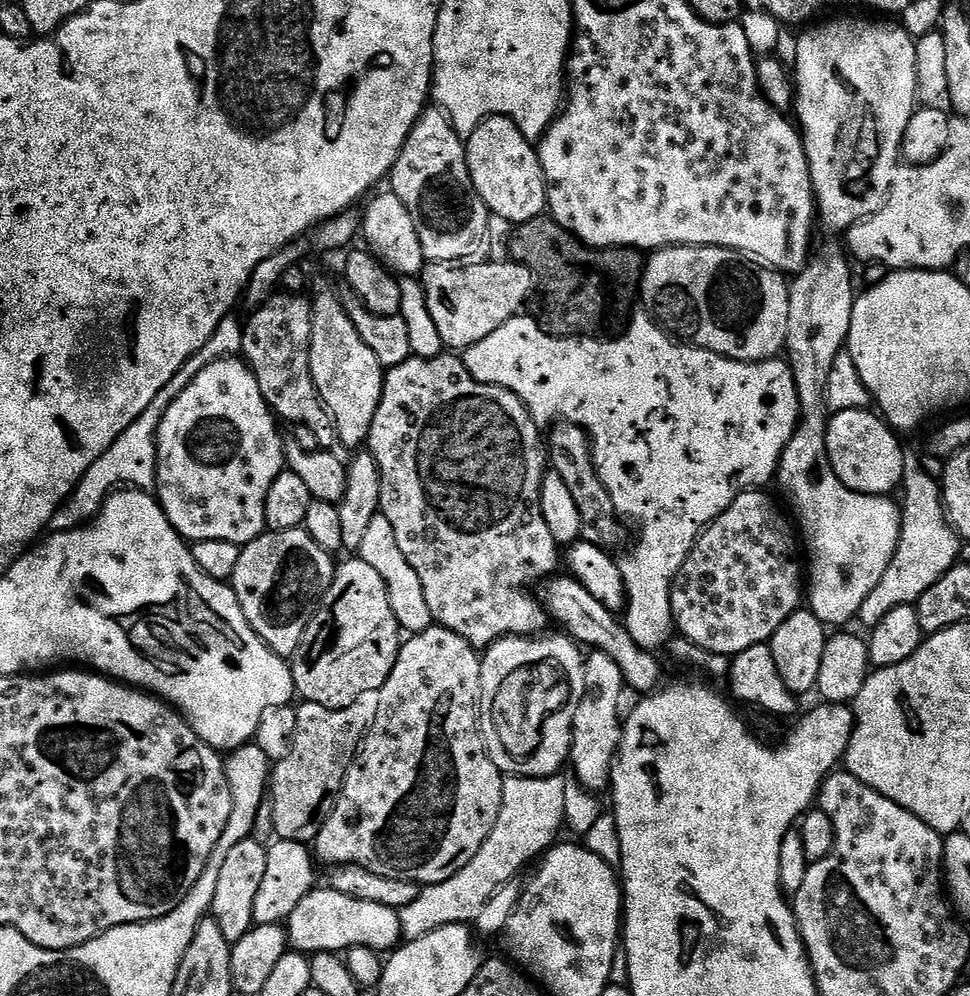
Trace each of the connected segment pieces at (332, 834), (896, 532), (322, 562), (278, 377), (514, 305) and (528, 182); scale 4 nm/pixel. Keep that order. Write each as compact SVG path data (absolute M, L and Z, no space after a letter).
M433 626L424 632L409 635L400 645L400 653L394 662L394 670L390 670L390 678L380 688L375 697L374 715L360 741L360 747L348 773L344 776L344 785L340 788L339 796L335 797L331 812L324 819L320 833L314 841L314 856L327 866L338 864L357 864L366 870L370 870L379 876L386 878L398 878L409 880L421 886L429 884L441 884L446 882L478 850L482 850L482 842L490 838L490 830L494 830L494 822L498 822L498 814L502 810L502 790L504 789L505 773L489 758L488 751L484 745L484 736L480 733L480 662L482 656L470 642L454 630L446 630L439 626Z
M828 244L820 253L805 264L804 269L795 273L788 290L790 318L788 319L788 343L786 359L792 368L793 382L800 404L799 424L781 455L778 469L780 488L788 495L792 508L796 511L795 523L798 525L802 544L808 547L806 552L806 600L810 610L826 626L844 624L847 620L855 621L860 615L862 602L870 598L870 590L882 582L886 566L896 553L900 541L900 508L888 496L867 496L861 492L851 492L832 472L828 464L828 448L824 435L828 432L830 411L827 406L827 382L830 370L834 368L834 358L845 351L852 311L858 297L852 289L852 268L848 265L849 257L836 244Z
M303 527L285 532L268 530L241 547L230 586L242 606L242 614L246 614L250 626L274 654L292 658L300 649L304 632L332 584L332 560Z
M273 294L264 304L252 312L253 316L243 325L244 347L243 359L246 361L252 373L258 378L258 390L262 390L262 398L266 398L269 408L281 421L289 420L292 426L301 424L306 430L311 430L314 438L318 438L318 449L332 450L337 447L338 437L336 424L332 421L332 415L320 397L316 383L312 377L310 358L312 357L312 306L300 294Z
M432 262L422 272L430 318L434 318L434 326L438 326L438 334L449 349L463 350L482 342L486 334L494 334L498 326L521 315L520 307L527 302L532 288L534 292L534 277L528 268L515 262L488 263L492 264L453 266Z
M488 116L465 139L464 153L467 169L475 192L482 198L492 216L510 221L513 225L532 221L547 209L547 184L539 151L505 116Z

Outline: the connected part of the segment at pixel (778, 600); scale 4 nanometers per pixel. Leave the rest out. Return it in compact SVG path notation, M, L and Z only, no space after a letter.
M751 490L742 492L734 498L733 504L697 536L696 544L690 550L686 562L672 580L670 606L672 607L672 623L675 631L679 635L686 637L690 642L702 646L706 651L713 652L715 656L731 658L750 650L750 646L768 644L772 635L778 630L778 626L782 626L782 622L786 622L786 618L790 618L790 614L794 614L802 604L802 556L801 553L800 556L796 553L798 536L790 520L790 525L788 525L787 518L780 513L779 506L767 496L766 492L764 490Z

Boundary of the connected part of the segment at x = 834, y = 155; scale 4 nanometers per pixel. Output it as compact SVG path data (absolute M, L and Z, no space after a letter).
M872 19L876 20L817 23L812 26L817 28L804 30L809 32L802 33L796 44L794 113L804 138L818 220L830 231L840 234L873 216L886 202L902 160L901 146L907 124L918 109L916 40L899 23L887 24L884 21L887 19Z

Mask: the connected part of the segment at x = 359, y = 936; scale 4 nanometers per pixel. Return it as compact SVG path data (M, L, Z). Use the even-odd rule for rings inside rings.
M327 886L313 887L294 906L286 921L288 943L301 954L317 952L347 953L349 948L366 946L384 954L401 943L400 916L397 909L378 906L378 902L362 902L358 898L346 898L338 890Z

